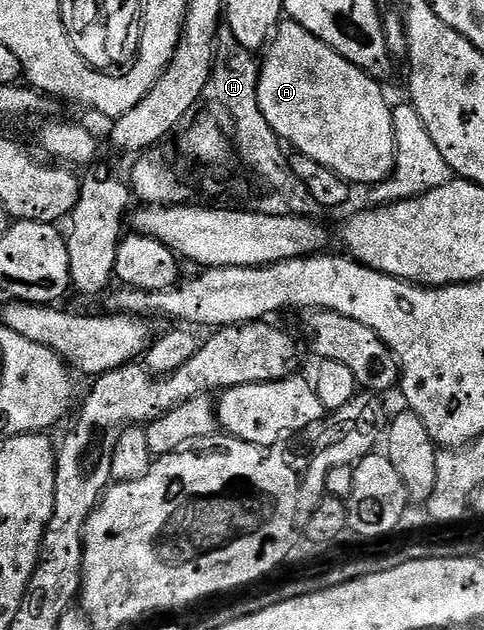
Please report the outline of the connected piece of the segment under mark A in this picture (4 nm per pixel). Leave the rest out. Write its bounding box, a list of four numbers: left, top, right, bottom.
[257,18,395,186]

